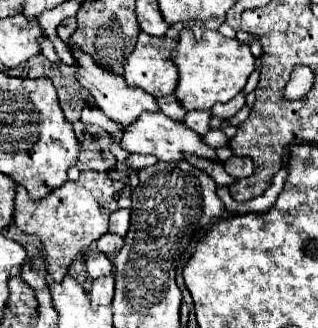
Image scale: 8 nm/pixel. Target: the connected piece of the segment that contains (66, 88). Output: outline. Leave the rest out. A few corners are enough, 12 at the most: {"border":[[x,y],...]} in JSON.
{"border":[[49,63],[53,85],[67,121],[81,117],[89,93],[75,77],[75,67]]}

